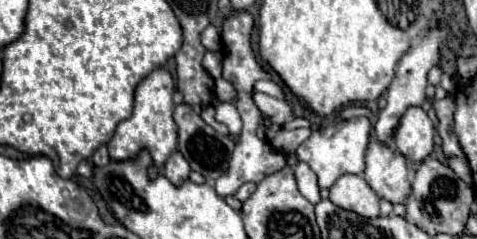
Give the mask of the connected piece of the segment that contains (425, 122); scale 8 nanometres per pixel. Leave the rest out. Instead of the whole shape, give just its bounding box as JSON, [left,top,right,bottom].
[393,108,435,162]

